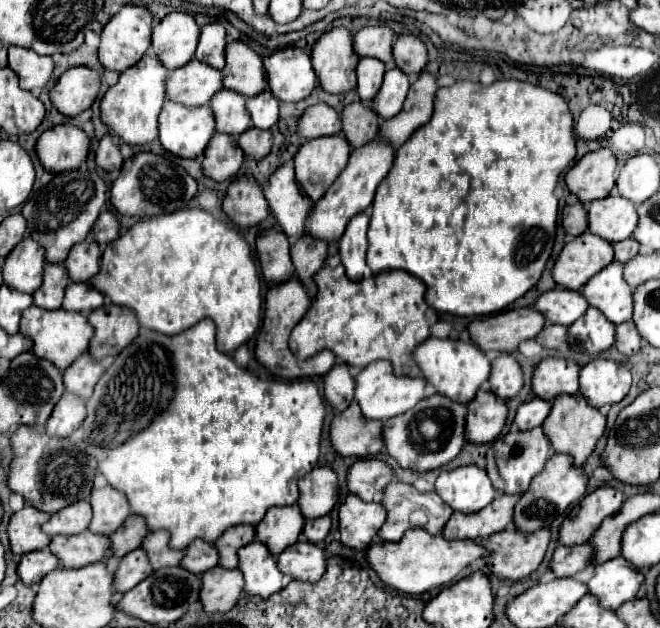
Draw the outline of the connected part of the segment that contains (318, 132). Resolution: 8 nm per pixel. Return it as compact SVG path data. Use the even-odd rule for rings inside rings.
M326 103L312 105L300 117L298 133L304 141L324 137L324 135L338 135L342 133L342 117L334 107Z

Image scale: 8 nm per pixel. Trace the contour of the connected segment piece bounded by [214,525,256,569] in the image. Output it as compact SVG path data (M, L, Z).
M234 525L230 527L216 543L214 547L220 551L220 565L226 569L238 567L238 549L254 541L256 529L254 525Z

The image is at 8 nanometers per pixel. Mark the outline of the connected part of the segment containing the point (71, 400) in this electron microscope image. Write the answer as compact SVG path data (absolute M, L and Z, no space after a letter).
M64 393L46 423L46 431L54 437L70 437L86 419L86 401L74 393Z

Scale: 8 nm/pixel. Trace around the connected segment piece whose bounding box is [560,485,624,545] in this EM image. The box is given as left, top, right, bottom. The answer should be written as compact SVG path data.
M602 485L594 493L586 495L580 501L580 511L576 519L566 517L562 527L560 527L560 543L562 545L580 545L592 539L600 523L618 513L618 509L624 503L624 493L610 487Z

